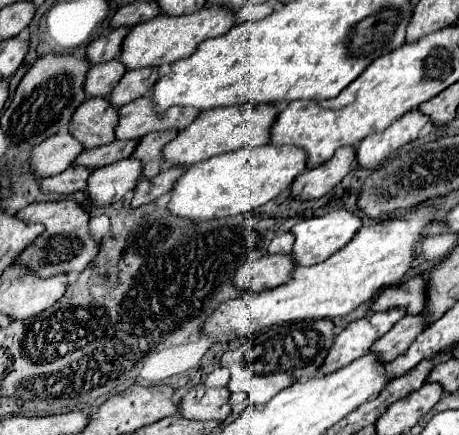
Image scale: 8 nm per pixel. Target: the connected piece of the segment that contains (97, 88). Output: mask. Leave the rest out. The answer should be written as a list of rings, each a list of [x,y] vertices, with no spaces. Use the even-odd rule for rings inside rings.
[[[118,59],[108,63],[92,65],[86,77],[86,97],[106,97],[116,87],[116,83],[124,77],[126,67]]]

